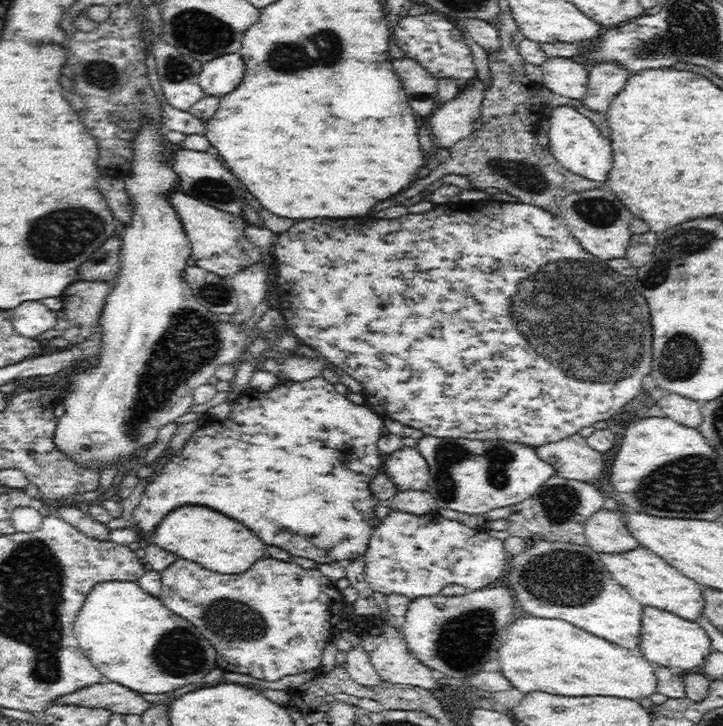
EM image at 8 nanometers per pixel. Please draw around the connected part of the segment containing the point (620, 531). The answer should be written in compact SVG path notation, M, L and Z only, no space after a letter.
M602 508L588 517L584 530L591 549L597 553L616 553L638 548L640 544L628 532L624 518L618 512L608 512L608 508Z

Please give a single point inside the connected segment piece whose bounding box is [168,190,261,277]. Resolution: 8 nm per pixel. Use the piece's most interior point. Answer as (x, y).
(218, 242)

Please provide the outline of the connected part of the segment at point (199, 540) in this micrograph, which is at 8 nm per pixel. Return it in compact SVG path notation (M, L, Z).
M206 506L176 508L160 522L160 526L156 526L156 532L151 537L155 545L166 548L168 552L194 560L208 570L222 574L240 574L266 552L266 544L262 544L254 532L242 526L242 522L236 522L226 514L218 514Z

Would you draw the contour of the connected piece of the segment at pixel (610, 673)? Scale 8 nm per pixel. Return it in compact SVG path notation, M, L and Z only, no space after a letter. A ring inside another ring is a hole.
M520 618L508 628L508 640L500 648L502 674L516 686L520 692L542 690L548 694L562 696L618 696L640 701L656 692L657 678L651 662L644 656L634 656L630 649L610 642L598 636L592 636L570 622L550 620L550 618Z

